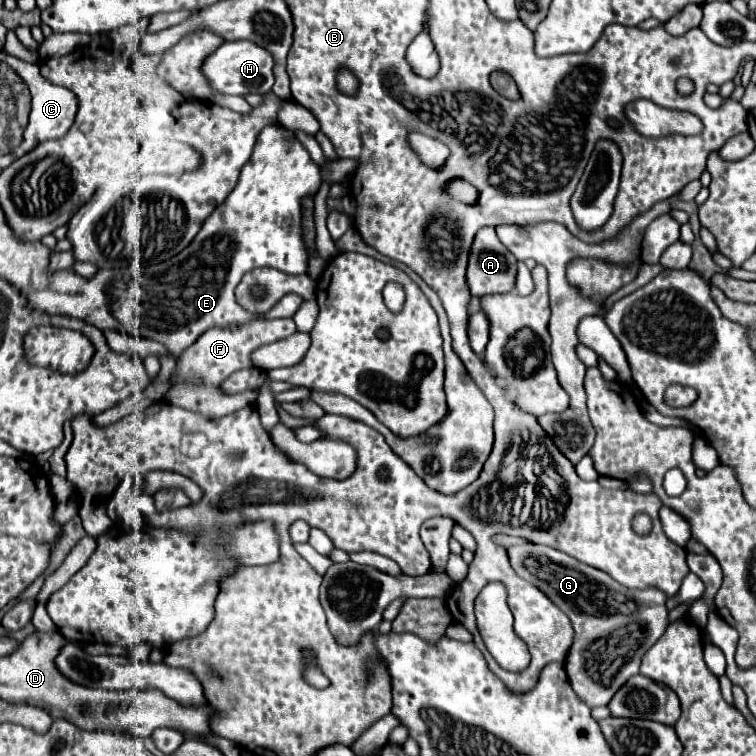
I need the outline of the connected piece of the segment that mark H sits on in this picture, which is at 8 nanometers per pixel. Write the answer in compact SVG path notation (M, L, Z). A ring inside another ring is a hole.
M225 41L215 53L211 53L205 63L203 63L203 73L209 79L211 87L215 87L223 95L249 95L249 93L259 93L265 95L271 91L275 83L273 75L275 61L271 53L251 41Z

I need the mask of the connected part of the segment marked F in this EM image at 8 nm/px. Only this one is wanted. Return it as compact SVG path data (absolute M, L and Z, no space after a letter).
M251 319L235 329L211 327L195 341L195 345L191 345L183 353L183 357L179 357L175 383L189 379L189 381L199 381L209 385L221 385L223 379L227 379L231 373L251 367L251 353L257 347L285 339L293 333L295 333L293 319Z

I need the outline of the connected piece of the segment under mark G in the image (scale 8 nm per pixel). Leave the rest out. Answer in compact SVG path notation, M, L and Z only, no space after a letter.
M525 543L509 547L507 553L515 573L539 587L573 623L575 641L565 671L577 697L589 707L609 705L619 687L639 673L643 655L669 627L667 595L655 587L623 587L607 573L547 545Z

